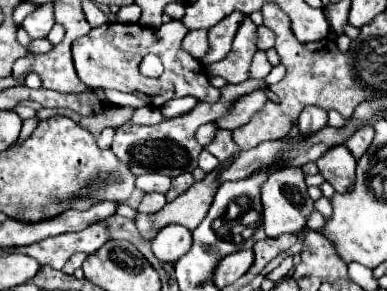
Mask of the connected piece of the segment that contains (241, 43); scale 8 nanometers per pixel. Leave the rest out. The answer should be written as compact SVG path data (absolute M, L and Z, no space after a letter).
M245 17L237 29L231 53L217 63L209 63L205 67L207 73L225 77L229 83L241 83L249 79L251 59L257 51L255 49L255 29L257 29L255 23L249 17Z

